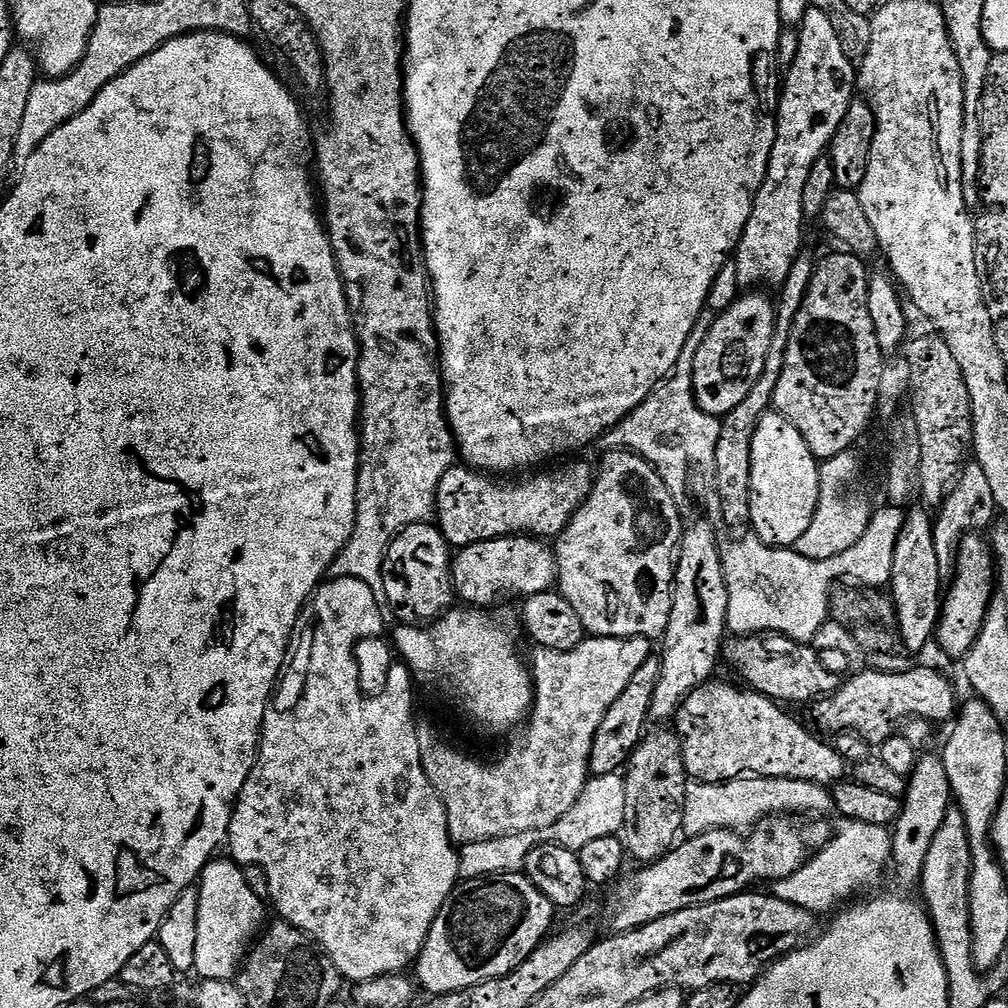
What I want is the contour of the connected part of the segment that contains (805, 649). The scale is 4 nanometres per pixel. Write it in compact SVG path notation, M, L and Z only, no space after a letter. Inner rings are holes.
M753 634L725 639L722 645L722 660L745 680L743 683L749 689L785 705L811 705L823 697L831 696L840 689L842 683L841 677L824 665L821 653L815 647L792 640L789 636Z

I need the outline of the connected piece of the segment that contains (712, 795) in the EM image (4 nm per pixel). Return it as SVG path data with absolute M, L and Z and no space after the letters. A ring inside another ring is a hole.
M741 778L722 784L693 783L687 789L684 819L688 822L691 820L716 820L712 822L749 820L749 822L755 822L769 815L822 812L830 807L831 795L823 785L775 778Z

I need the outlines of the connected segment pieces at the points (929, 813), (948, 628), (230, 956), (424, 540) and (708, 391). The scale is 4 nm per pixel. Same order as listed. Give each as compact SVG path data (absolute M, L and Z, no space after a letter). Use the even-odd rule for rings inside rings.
M902 734L891 736L886 743L879 745L878 757L890 768L899 774L909 774L907 777L907 788L902 797L902 807L892 831L892 856L899 878L906 884L914 885L921 879L925 858L932 846L932 840L941 828L946 814L953 803L953 793L944 764L939 755L924 756L916 764L917 745L912 744Z
M969 534L960 541L959 549L954 557L956 577L952 580L952 589L947 589L940 609L938 625L938 644L948 656L963 658L976 645L984 619L988 616L988 605L994 595L994 561L992 549L983 535Z
M231 858L220 859L209 860L200 871L198 881L200 897L198 942L194 942L194 972L200 980L232 980L265 927L265 901L256 896L254 890L250 890L244 877L244 868Z
M435 523L411 524L393 538L388 553L384 555L382 596L387 611L392 611L401 625L427 625L453 607L452 558L450 545L444 541Z
M741 295L725 312L715 317L712 329L704 336L704 341L696 348L692 362L692 389L696 392L696 405L706 414L721 418L758 382L766 366L766 354L776 329L776 306L764 296Z

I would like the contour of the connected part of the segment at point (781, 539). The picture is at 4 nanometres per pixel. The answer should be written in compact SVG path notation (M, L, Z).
M769 410L752 435L750 467L750 521L755 539L770 548L792 548L810 526L819 506L821 465L796 427L779 412Z

